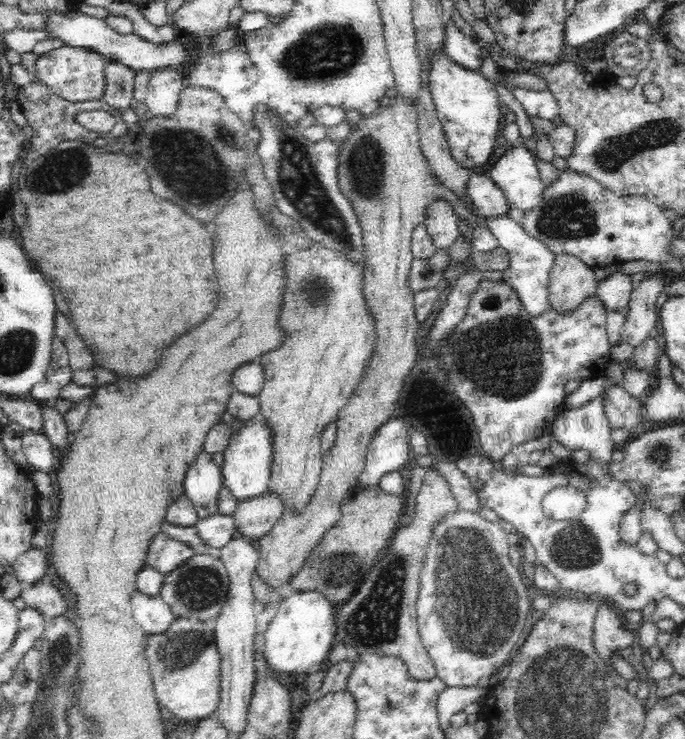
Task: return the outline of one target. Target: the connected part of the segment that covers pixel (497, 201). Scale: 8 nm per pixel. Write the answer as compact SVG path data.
M471 172L468 178L468 184L466 184L465 194L470 198L469 203L474 213L480 218L499 216L498 214L504 214L504 212L508 211L502 191L500 191L500 188L496 186L496 183L490 178L488 174L479 175Z

